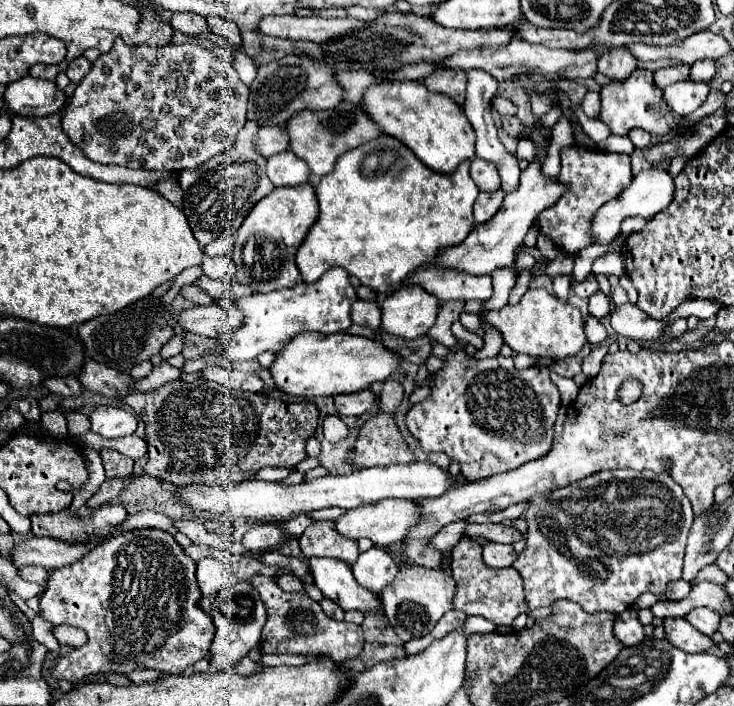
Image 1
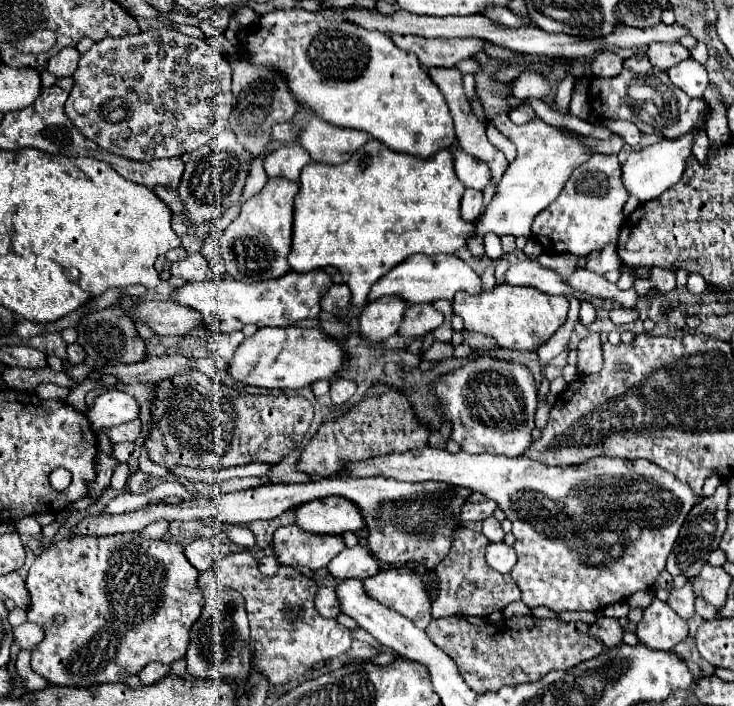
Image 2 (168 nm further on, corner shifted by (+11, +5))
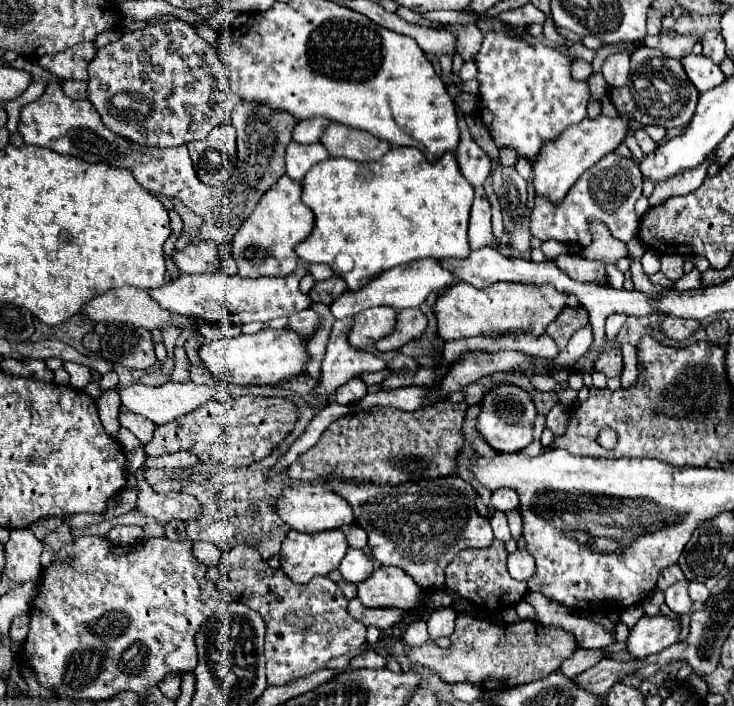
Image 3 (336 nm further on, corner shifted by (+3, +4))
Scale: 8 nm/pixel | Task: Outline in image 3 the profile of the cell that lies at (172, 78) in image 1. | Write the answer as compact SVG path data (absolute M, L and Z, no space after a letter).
M179 19L123 33L119 41L101 47L97 57L89 63L89 101L113 133L131 139L133 143L151 147L177 147L191 141L201 141L213 127L229 121L237 101L233 95L229 95L225 63L221 63L215 53L215 47L203 41L193 25Z

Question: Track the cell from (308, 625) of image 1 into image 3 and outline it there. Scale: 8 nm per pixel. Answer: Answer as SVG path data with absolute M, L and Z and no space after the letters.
M235 545L229 553L221 557L221 579L217 589L223 595L233 597L235 601L245 603L249 609L261 613L265 625L267 625L267 637L265 637L265 659L267 659L267 681L269 685L283 685L293 679L305 677L311 671L317 671L327 665L331 657L357 651L365 645L365 631L367 627L349 615L347 611L347 597L339 589L337 583L333 583L329 577L317 577L311 579L305 587L297 587L281 569L271 569L259 555L259 551L251 545Z

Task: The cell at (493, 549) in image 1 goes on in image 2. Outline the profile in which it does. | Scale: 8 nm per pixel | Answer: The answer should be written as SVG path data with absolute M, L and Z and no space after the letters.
M491 542L491 544L487 544L485 560L493 570L507 574L507 572L511 572L511 566L517 562L517 556L515 556L515 550L511 546L507 546L505 542Z

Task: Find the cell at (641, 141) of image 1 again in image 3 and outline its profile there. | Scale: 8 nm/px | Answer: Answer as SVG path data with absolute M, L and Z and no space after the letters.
M635 131L635 139L637 139L639 147L643 149L643 153L651 153L657 149L657 143L645 131Z

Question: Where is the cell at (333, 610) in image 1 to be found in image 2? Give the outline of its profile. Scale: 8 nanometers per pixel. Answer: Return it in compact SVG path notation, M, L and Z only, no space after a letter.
M319 586L317 596L315 596L315 608L323 618L337 618L337 614L341 612L337 606L337 596L333 588L327 586Z

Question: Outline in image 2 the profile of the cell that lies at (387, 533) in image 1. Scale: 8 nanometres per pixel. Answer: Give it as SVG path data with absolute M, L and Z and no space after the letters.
M341 496L319 498L295 508L297 524L313 534L345 534L365 528L359 506Z

